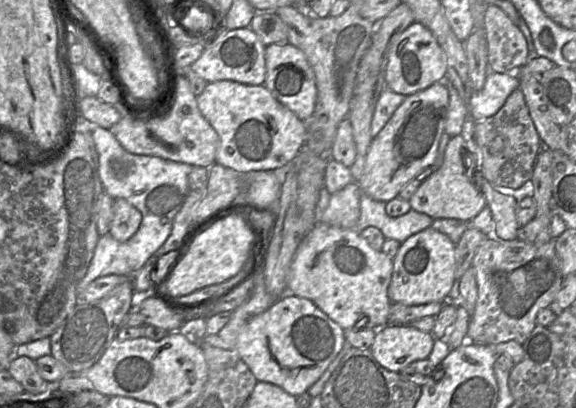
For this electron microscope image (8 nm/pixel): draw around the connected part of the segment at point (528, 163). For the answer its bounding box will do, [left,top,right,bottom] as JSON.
[475,88,542,191]

